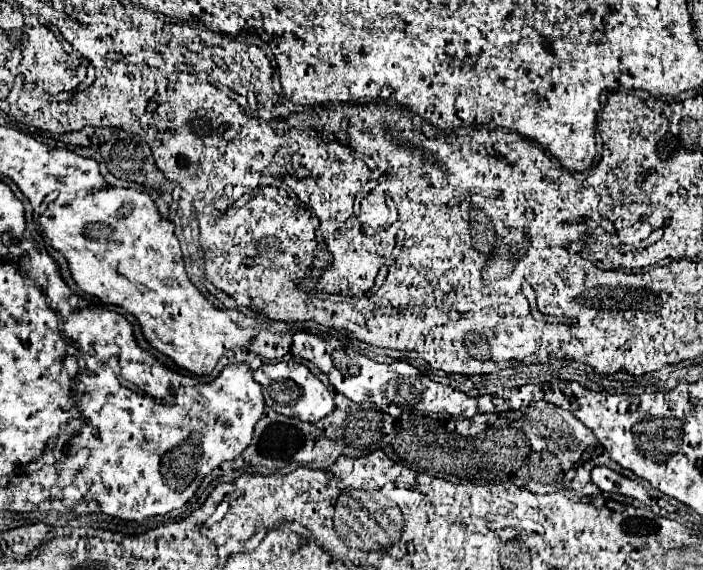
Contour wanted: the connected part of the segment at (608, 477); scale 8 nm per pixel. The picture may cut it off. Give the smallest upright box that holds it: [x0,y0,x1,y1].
[591,467,645,499]

